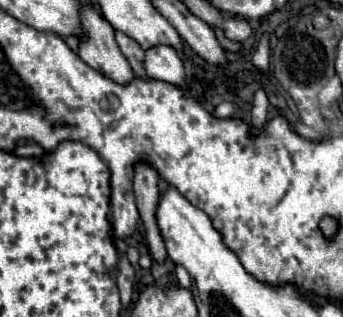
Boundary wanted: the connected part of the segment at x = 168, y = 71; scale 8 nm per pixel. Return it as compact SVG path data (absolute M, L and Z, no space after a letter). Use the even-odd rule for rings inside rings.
M156 46L146 50L146 62L144 62L146 74L150 80L162 80L168 84L174 84L178 88L186 86L186 74L180 56L170 46Z

